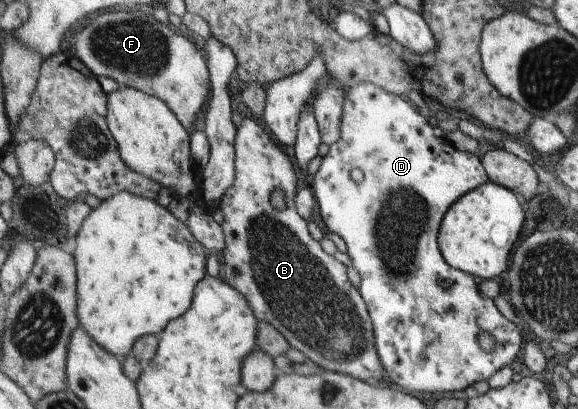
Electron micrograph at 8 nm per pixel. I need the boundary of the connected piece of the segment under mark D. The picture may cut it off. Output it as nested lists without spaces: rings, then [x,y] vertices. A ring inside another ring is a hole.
[[[363,82],[363,84],[354,84],[346,89],[346,97],[343,109],[343,126],[341,126],[341,138],[335,144],[330,145],[329,152],[323,158],[323,162],[315,174],[312,187],[322,220],[329,232],[339,235],[346,243],[346,253],[352,259],[354,268],[358,271],[361,278],[360,291],[365,299],[368,308],[372,312],[373,328],[376,330],[377,352],[380,353],[381,361],[385,364],[385,372],[395,384],[405,388],[407,392],[455,392],[457,390],[466,390],[467,387],[489,380],[497,370],[510,366],[511,362],[521,354],[521,342],[523,334],[519,326],[510,322],[497,310],[492,298],[479,292],[479,284],[475,280],[476,276],[457,270],[445,260],[444,253],[439,248],[439,226],[444,222],[445,215],[449,209],[462,197],[468,195],[471,191],[483,186],[490,181],[488,172],[485,170],[484,161],[479,155],[462,151],[456,148],[454,143],[446,136],[443,136],[432,119],[425,118],[413,102],[405,96],[389,92],[383,87]],[[353,168],[361,168],[365,175],[362,183],[355,182],[351,176]],[[481,334],[489,334],[493,338],[493,349],[485,350],[481,346]]]

